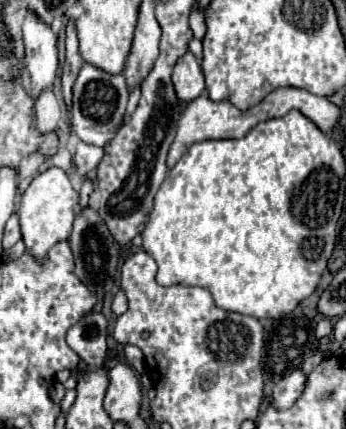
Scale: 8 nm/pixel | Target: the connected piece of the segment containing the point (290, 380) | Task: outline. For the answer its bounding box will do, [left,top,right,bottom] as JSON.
[272,369,308,409]

